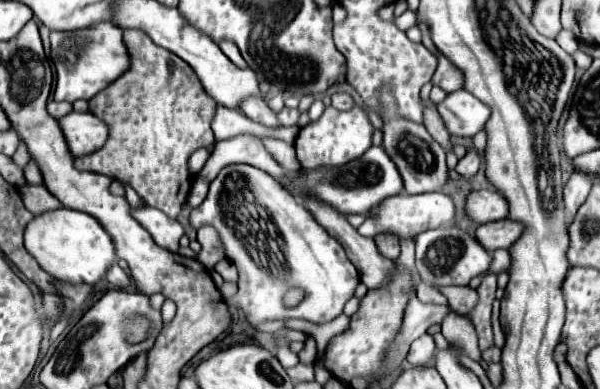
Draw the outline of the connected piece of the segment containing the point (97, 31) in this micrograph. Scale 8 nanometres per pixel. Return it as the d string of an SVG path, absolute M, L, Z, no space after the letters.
M103 22L79 32L51 32L51 60L57 68L53 98L65 102L83 98L83 76L121 76L129 68L123 30L111 22Z

